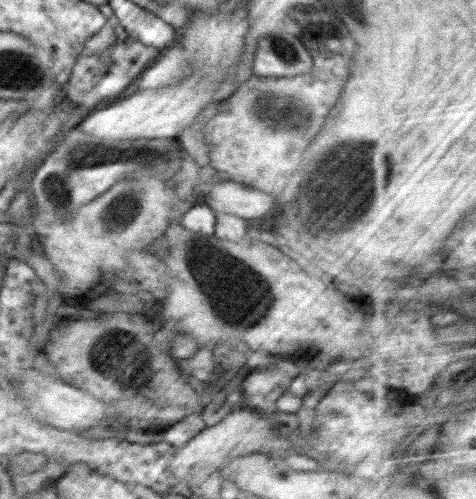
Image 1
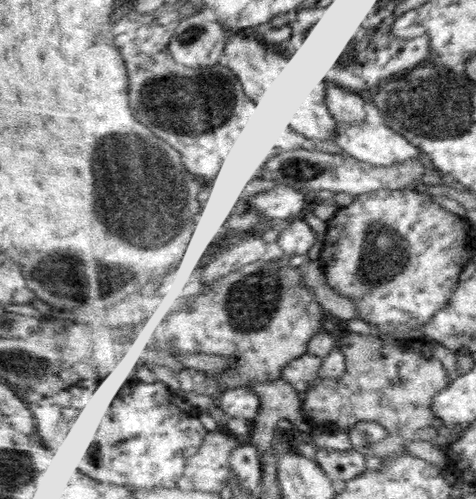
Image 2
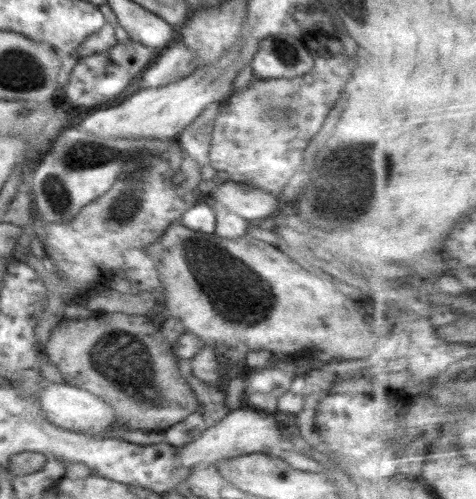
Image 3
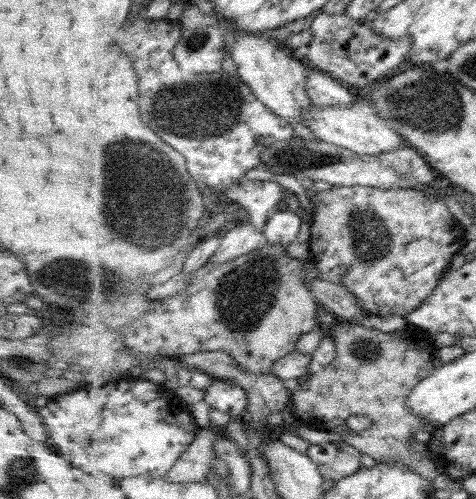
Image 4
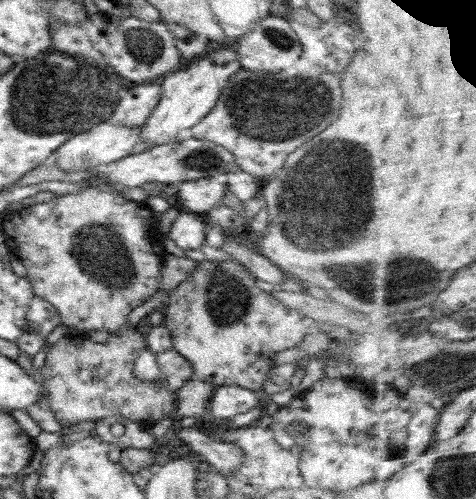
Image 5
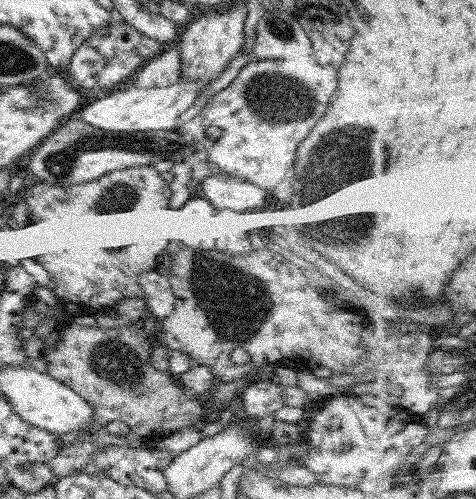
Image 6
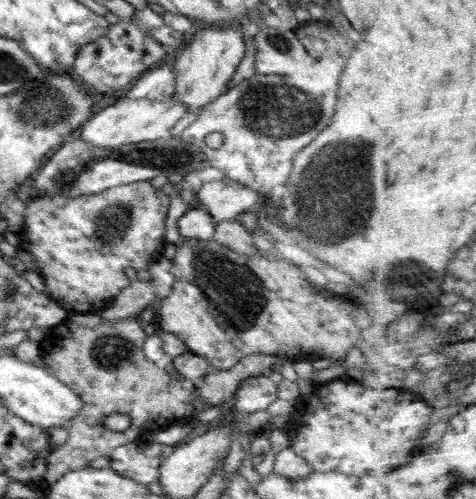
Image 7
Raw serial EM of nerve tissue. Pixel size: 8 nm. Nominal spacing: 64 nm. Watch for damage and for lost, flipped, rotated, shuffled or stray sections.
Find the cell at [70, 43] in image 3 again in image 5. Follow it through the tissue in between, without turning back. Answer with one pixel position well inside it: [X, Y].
[17, 24]

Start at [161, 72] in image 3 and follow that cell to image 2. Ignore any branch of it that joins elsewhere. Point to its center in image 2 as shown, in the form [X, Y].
[345, 106]

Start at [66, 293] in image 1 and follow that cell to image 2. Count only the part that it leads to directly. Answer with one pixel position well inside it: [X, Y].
[396, 255]

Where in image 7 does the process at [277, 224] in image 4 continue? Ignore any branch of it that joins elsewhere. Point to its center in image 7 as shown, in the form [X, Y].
[196, 224]

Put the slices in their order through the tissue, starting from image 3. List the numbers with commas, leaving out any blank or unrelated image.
3, 1, 6, 7, 4, 2, 5

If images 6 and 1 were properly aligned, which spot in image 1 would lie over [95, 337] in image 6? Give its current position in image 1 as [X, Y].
[94, 330]

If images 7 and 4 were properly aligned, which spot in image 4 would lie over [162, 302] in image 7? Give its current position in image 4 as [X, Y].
[313, 302]

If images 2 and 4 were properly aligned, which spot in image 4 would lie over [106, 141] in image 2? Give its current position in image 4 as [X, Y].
[116, 148]

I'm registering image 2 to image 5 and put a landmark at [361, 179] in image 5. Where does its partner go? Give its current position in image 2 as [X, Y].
[104, 173]

